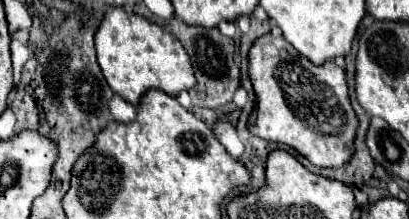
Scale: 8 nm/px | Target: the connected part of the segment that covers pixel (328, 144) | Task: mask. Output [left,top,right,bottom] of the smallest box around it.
[249,36,357,166]

